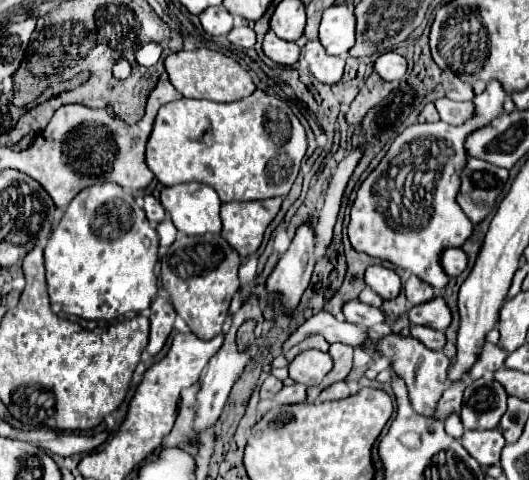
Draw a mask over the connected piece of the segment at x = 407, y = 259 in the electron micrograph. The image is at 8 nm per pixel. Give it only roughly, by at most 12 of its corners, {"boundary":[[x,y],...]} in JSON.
{"boundary":[[487,82],[463,126],[413,124],[357,190],[355,250],[449,282],[463,142],[501,112]]}

